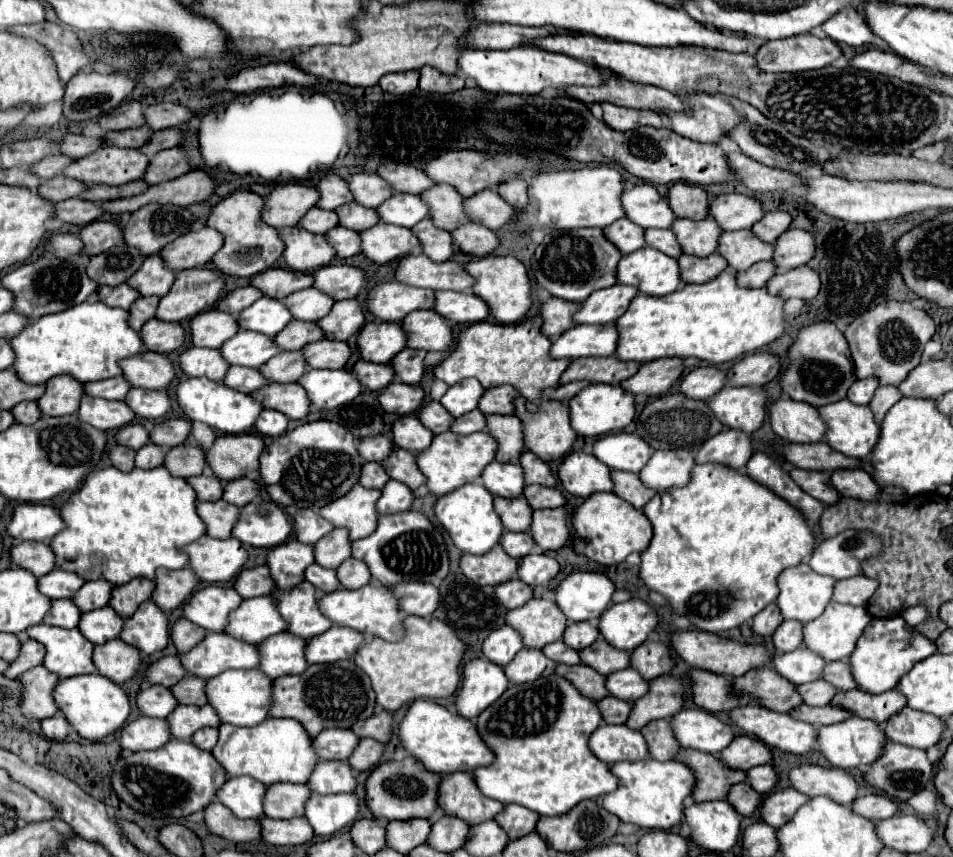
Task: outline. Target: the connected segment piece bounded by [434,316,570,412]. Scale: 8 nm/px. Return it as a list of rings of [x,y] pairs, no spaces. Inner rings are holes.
[[[534,316],[516,324],[494,324],[494,322],[476,322],[468,326],[458,336],[454,352],[434,368],[436,378],[444,380],[448,386],[458,384],[466,378],[478,378],[484,388],[496,388],[500,384],[514,386],[526,400],[532,412],[544,400],[544,390],[560,386],[560,376],[568,368],[570,360],[560,358],[552,360],[548,356],[552,340],[540,332],[542,318]]]

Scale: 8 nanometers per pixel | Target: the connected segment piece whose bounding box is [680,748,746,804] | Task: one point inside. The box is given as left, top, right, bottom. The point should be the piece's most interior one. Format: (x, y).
(713, 778)

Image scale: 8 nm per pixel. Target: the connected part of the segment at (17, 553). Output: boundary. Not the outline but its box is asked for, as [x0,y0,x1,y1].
[10,542,56,578]

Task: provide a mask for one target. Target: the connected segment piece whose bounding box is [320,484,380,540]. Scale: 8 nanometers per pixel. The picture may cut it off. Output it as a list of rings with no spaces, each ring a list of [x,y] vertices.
[[[356,484],[356,488],[352,488],[352,492],[348,492],[340,500],[326,504],[320,510],[320,516],[330,520],[334,526],[348,528],[350,538],[360,540],[370,536],[378,524],[378,498],[380,490],[368,490],[362,488],[362,484]]]

